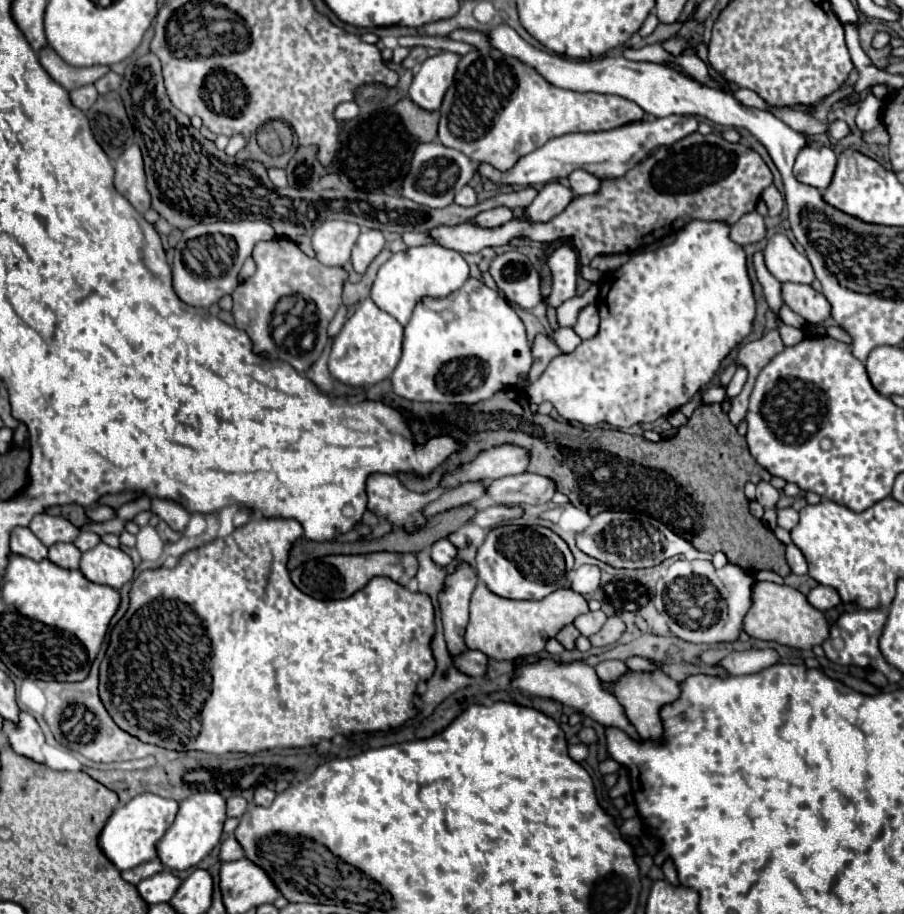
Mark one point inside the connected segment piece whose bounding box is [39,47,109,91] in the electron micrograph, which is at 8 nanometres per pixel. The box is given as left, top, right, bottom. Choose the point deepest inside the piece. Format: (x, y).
(69, 77)

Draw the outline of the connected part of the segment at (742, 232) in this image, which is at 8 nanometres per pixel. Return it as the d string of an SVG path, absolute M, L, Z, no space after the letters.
M751 211L751 213L743 215L743 219L739 219L739 223L731 225L729 237L731 237L735 243L739 243L739 245L757 243L759 239L765 237L763 217L761 217L757 211Z

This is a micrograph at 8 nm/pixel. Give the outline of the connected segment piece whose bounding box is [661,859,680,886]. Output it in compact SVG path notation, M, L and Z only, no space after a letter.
M667 859L661 867L665 879L669 881L672 885L680 885L676 868L671 859Z

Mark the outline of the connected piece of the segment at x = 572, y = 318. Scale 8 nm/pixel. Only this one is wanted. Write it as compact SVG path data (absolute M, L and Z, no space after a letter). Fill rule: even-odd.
M591 285L591 289L583 297L573 297L573 299L567 299L565 303L561 303L557 307L557 323L559 323L559 327L573 327L575 321L577 321L579 311L585 305L595 303L597 293L599 293L599 287L597 285Z

